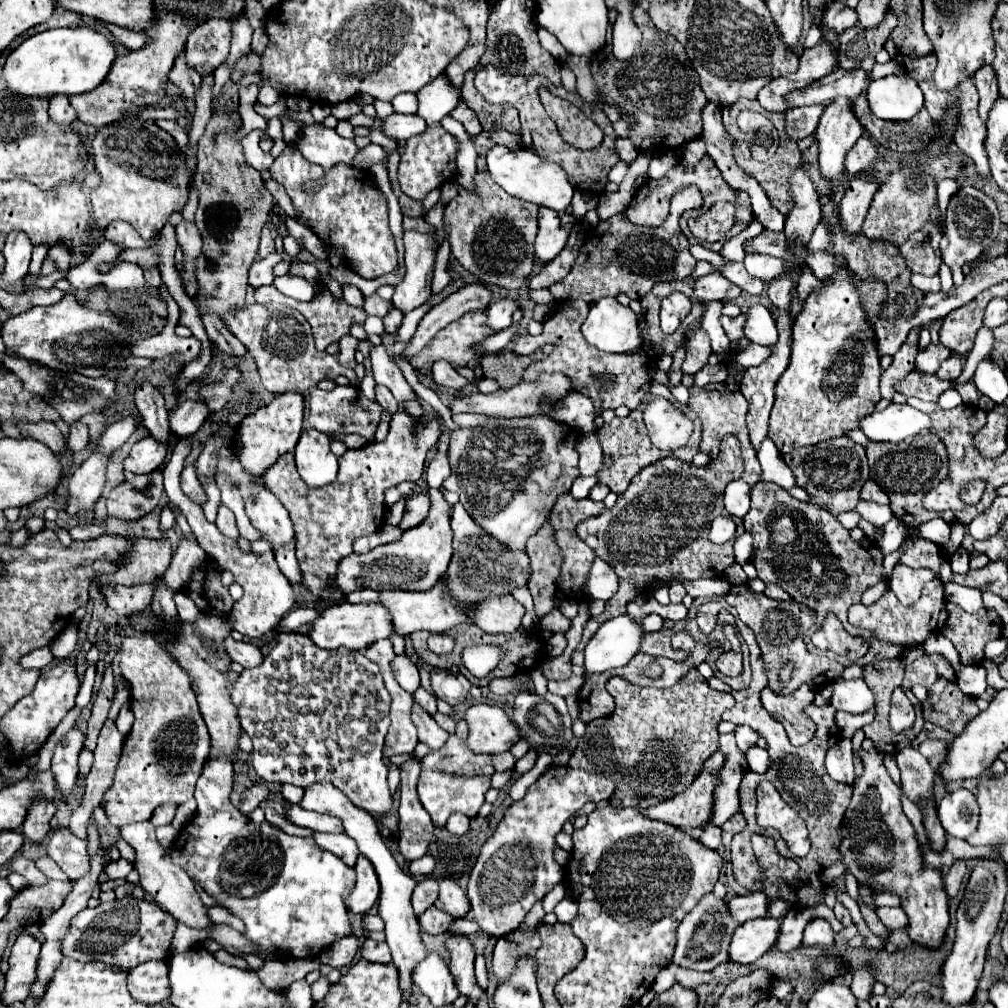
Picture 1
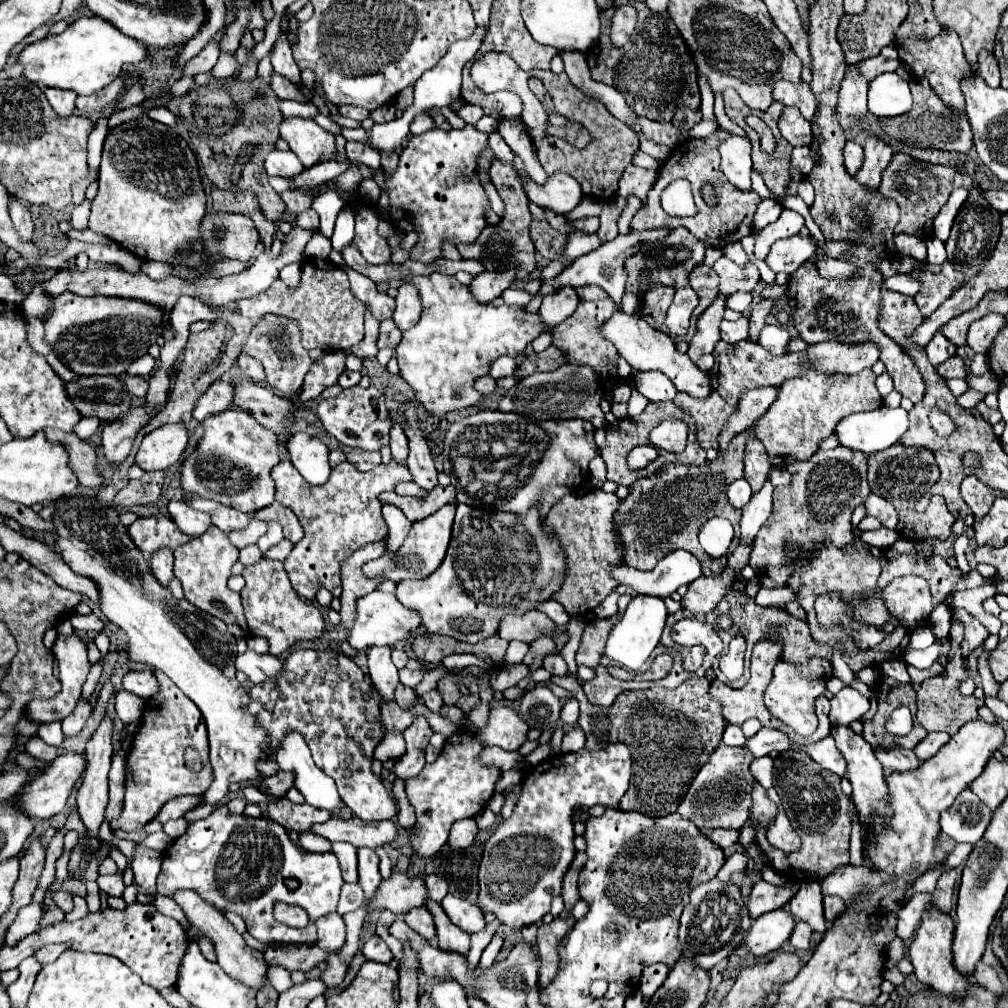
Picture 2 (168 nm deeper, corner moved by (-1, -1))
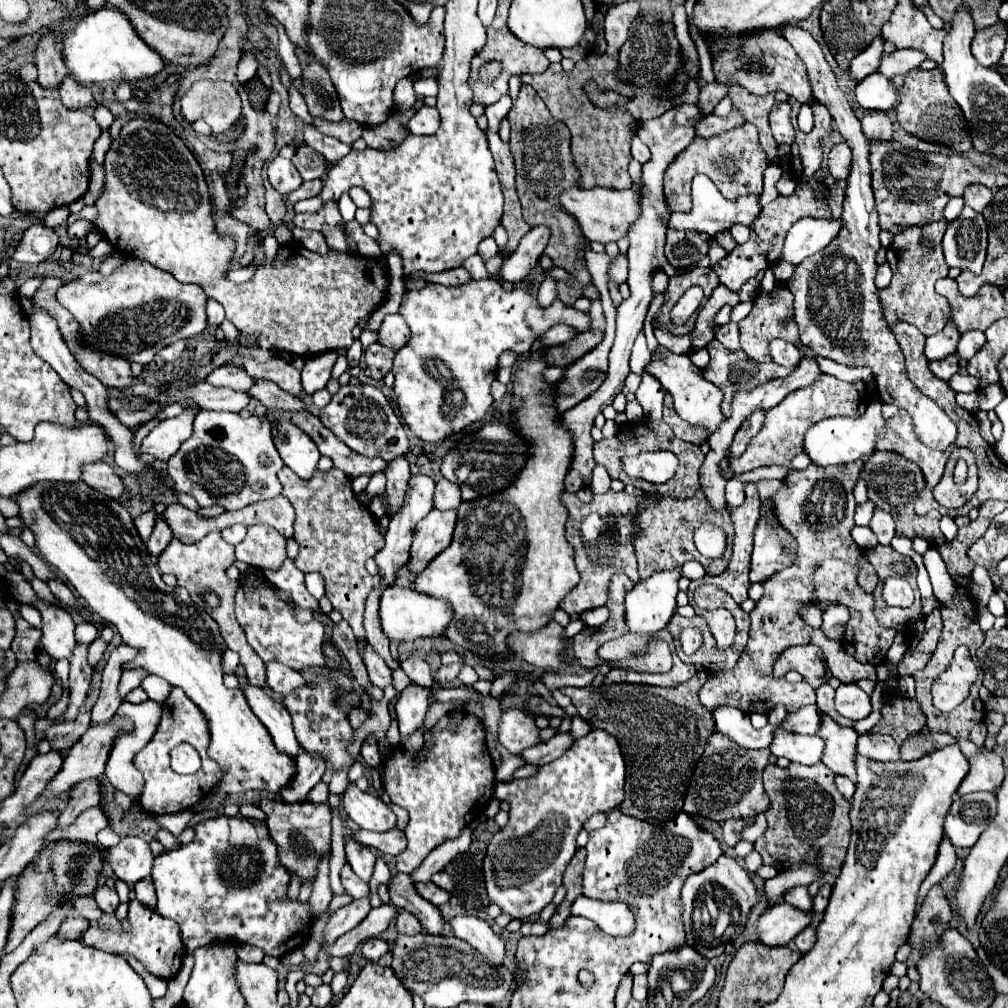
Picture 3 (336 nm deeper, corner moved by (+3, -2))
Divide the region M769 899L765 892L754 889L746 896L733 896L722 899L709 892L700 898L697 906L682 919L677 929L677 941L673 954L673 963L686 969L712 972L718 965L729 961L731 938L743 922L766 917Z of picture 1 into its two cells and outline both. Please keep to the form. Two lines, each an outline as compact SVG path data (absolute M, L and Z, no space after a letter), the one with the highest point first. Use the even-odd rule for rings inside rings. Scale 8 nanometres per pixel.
M759 889L750 890L746 896L728 895L726 899L731 917L740 924L767 916L770 900Z
M709 892L700 898L697 906L682 919L677 929L677 941L673 963L686 969L712 972L718 965L729 961L729 946L735 930L741 924L734 920L727 909L727 899Z

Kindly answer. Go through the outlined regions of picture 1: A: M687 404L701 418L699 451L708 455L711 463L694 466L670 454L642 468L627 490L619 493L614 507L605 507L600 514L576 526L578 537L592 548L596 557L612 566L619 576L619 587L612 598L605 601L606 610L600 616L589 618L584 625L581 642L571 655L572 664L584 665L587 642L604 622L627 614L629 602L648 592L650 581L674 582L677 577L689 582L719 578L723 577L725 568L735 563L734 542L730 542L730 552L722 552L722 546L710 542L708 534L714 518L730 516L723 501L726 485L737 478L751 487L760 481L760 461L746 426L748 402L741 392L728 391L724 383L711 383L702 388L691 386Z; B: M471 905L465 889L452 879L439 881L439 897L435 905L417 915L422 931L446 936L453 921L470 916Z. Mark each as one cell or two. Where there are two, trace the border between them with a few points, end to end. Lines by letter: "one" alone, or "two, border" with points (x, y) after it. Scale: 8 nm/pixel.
A: two, border (713, 461), (720, 441), (727, 434), (732, 434), (740, 444), (744, 466), (741, 477)
B: two, border (435, 904), (444, 911), (454, 920)

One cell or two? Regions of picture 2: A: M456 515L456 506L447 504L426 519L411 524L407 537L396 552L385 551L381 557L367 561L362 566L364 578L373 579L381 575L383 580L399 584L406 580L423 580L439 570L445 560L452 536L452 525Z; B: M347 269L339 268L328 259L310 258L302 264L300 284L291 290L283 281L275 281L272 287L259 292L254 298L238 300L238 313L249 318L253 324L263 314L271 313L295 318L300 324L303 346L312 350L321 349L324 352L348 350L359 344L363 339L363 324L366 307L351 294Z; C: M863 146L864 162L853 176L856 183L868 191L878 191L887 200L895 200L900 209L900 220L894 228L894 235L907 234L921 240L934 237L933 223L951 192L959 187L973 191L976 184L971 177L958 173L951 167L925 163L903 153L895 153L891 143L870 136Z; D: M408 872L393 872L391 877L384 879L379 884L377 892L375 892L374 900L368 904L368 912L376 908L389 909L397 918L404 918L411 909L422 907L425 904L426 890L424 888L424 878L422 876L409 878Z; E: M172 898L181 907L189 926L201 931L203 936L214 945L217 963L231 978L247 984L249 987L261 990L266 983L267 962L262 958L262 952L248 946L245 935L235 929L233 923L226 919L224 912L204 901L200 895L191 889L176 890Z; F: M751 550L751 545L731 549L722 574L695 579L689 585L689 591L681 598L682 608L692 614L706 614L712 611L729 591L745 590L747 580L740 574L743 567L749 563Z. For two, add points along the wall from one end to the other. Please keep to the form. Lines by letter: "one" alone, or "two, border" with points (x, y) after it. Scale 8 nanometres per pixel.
A: one
B: one
C: two, border (894, 152), (891, 160), (882, 170), (878, 190)
D: one
E: one
F: one

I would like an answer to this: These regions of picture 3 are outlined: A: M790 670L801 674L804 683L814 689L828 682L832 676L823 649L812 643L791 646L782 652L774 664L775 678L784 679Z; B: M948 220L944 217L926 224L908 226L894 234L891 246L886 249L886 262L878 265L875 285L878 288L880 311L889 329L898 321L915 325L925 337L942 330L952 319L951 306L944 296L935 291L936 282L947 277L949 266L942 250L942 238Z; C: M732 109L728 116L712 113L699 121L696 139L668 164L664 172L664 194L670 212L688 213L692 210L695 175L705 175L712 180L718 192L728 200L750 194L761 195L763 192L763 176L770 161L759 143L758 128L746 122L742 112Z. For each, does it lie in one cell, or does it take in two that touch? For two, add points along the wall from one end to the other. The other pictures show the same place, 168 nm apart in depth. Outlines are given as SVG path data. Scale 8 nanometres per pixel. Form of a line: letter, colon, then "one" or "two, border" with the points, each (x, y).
A: one
B: two, border (888, 262), (891, 271), (890, 281), (885, 287), (878, 289)
C: two, border (746, 122), (710, 137), (696, 137)

